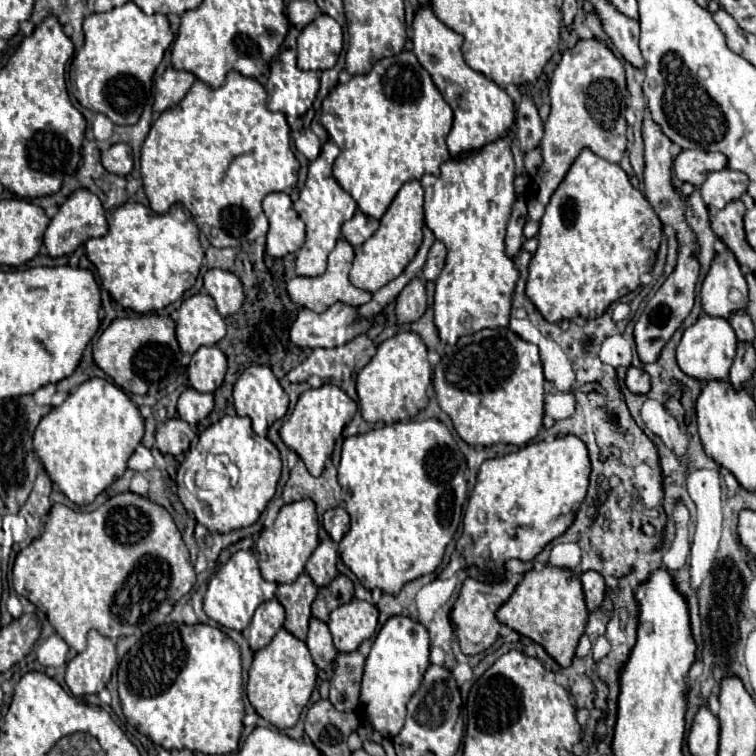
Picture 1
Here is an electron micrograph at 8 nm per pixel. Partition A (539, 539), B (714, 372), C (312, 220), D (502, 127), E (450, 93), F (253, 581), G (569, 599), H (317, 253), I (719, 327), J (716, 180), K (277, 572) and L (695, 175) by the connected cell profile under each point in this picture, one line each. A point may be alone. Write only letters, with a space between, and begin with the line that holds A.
A
B I
C H
D E
F
G
J
K
L

